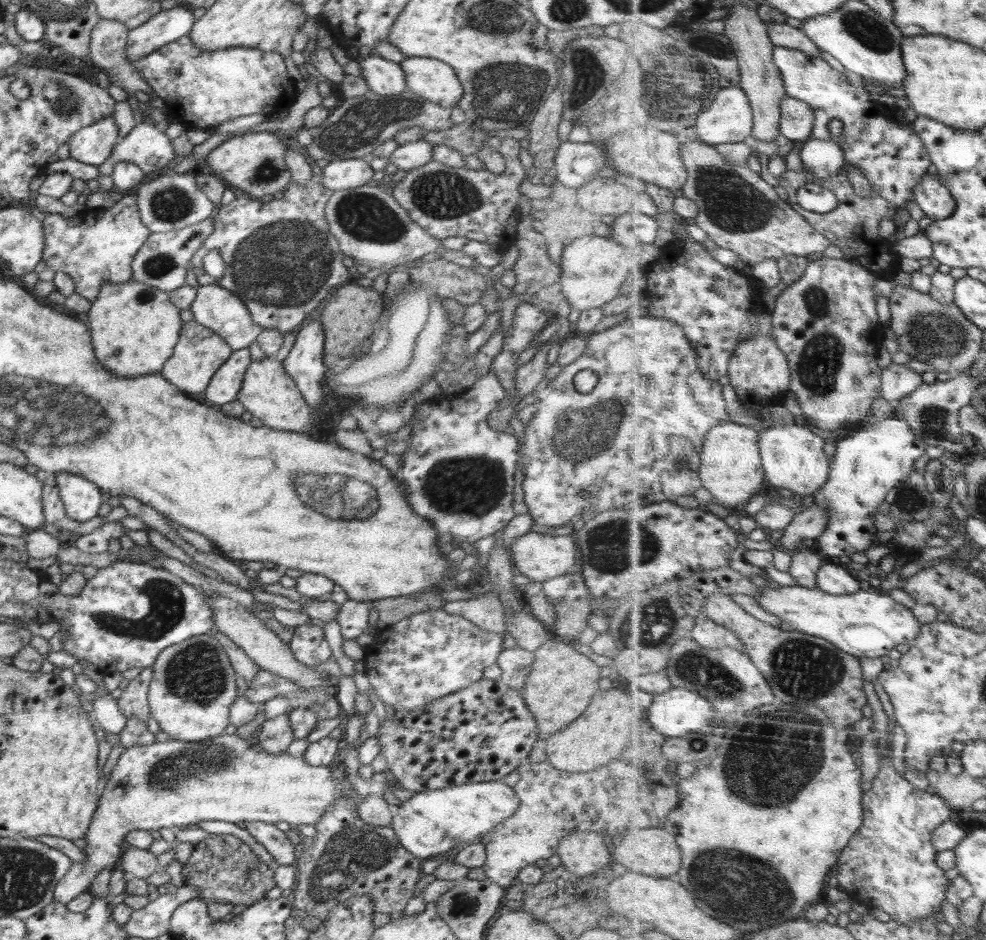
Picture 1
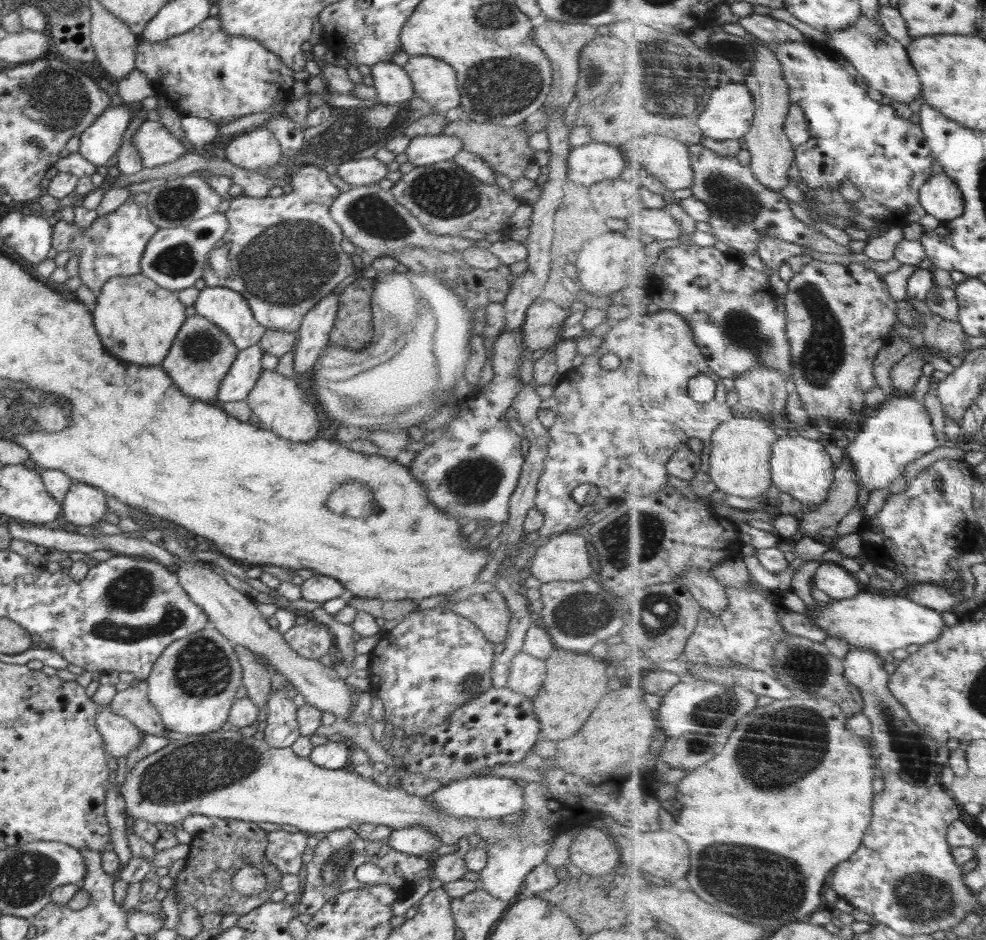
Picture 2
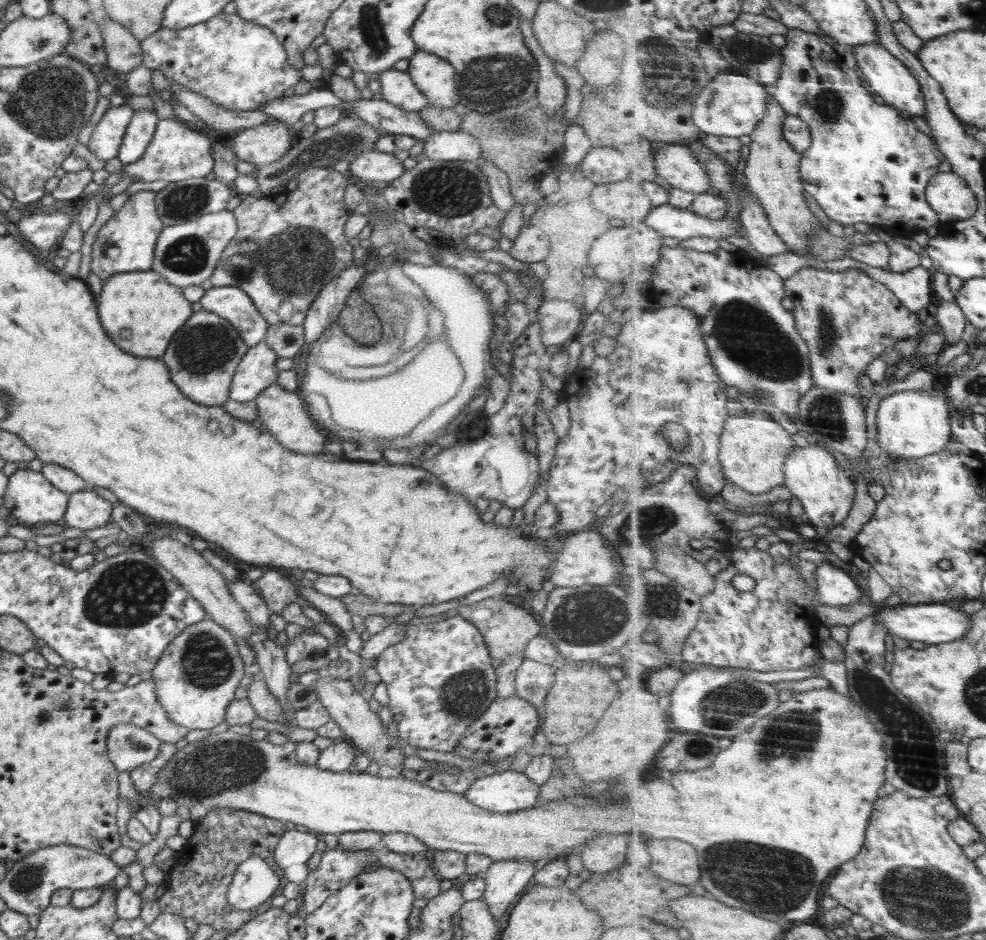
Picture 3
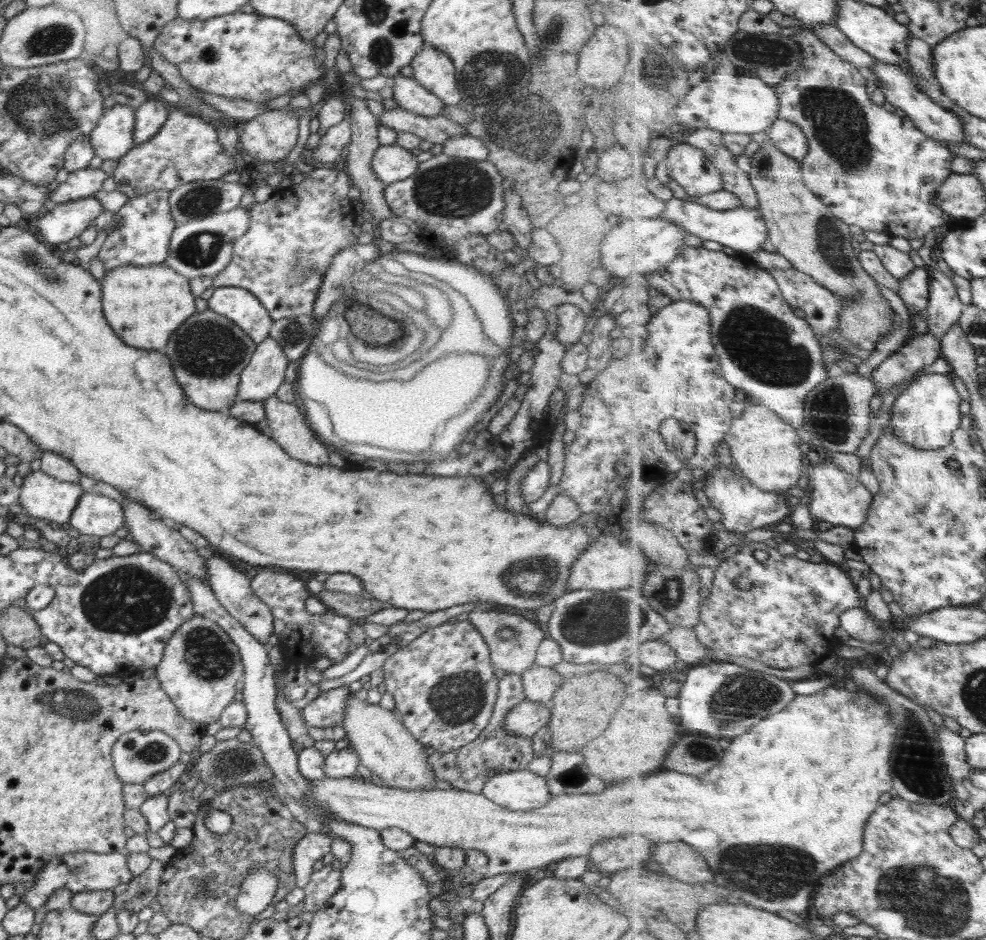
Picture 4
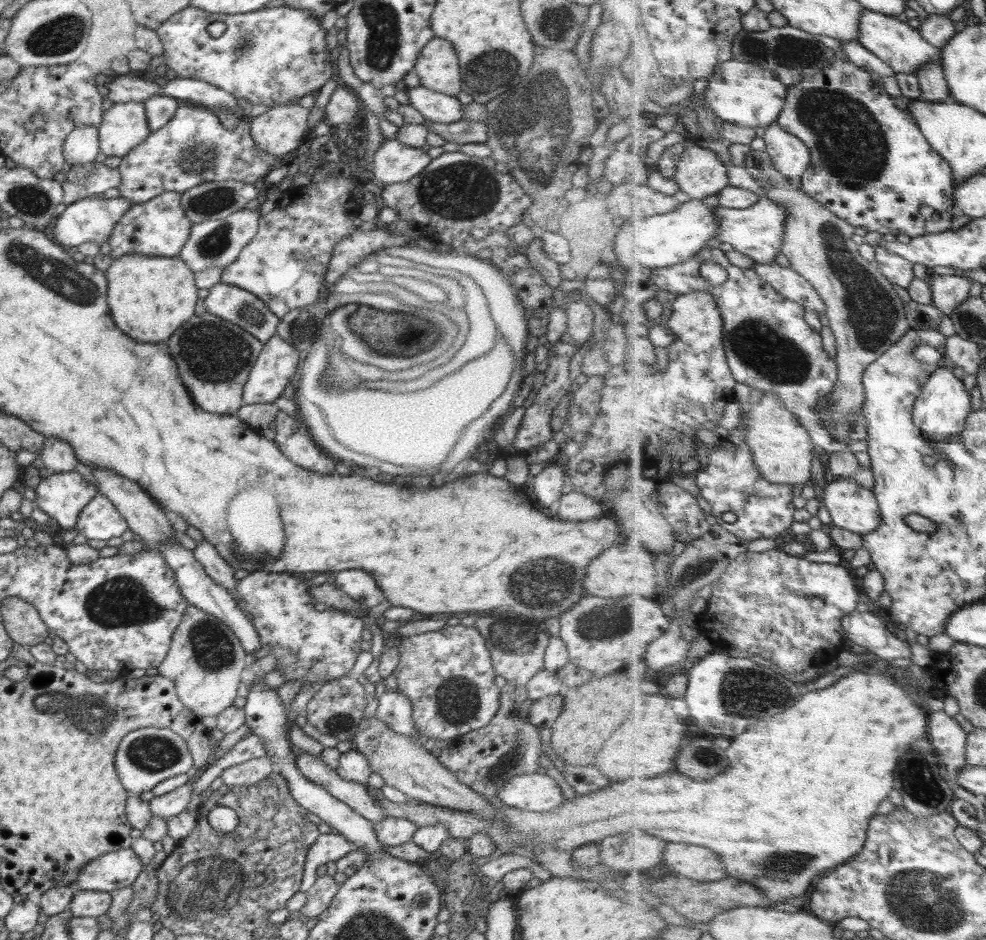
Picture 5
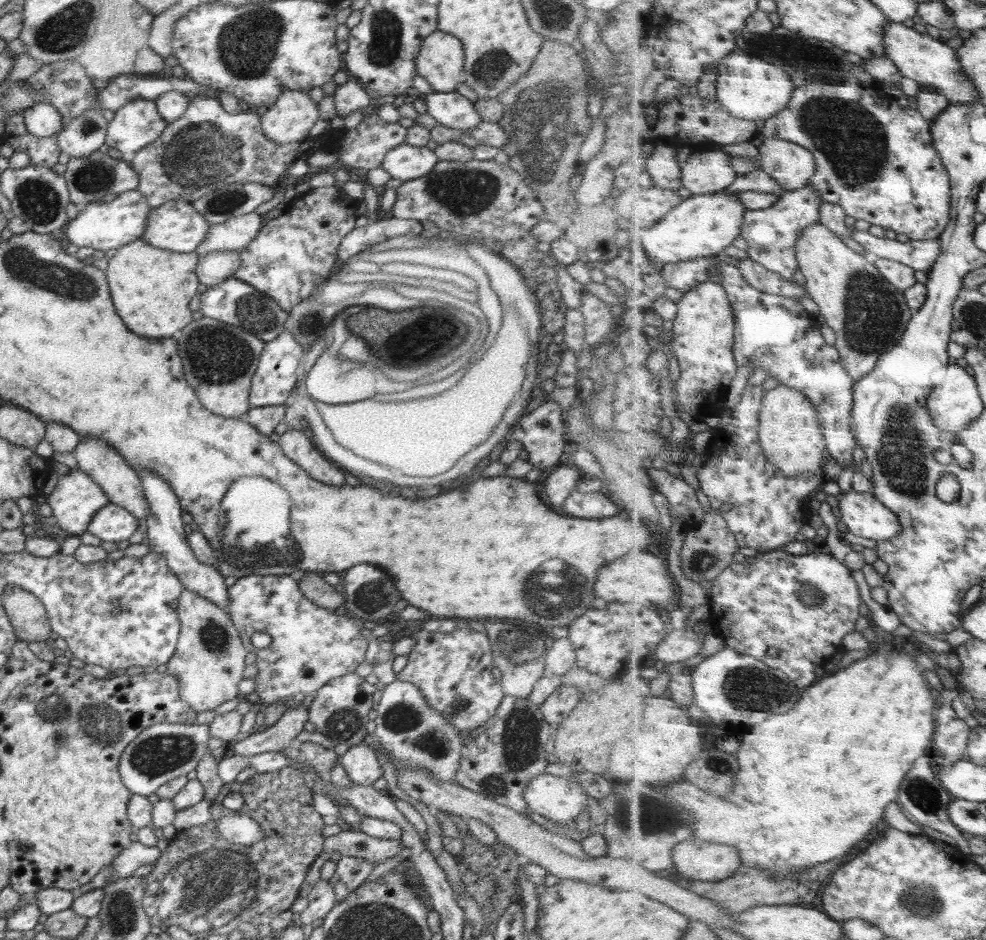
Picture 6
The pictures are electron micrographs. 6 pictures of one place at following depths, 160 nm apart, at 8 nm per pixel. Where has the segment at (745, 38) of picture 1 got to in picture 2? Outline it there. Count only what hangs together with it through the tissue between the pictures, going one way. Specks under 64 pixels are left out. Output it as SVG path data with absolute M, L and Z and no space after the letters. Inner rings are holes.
M754 42L756 64L752 67L752 74L746 84L755 94L756 118L751 131L745 136L748 150L752 154L750 168L761 183L780 192L781 188L790 186L790 166L797 160L798 147L791 141L787 133L787 118L791 114L791 85L785 76L783 64L775 50L767 44Z

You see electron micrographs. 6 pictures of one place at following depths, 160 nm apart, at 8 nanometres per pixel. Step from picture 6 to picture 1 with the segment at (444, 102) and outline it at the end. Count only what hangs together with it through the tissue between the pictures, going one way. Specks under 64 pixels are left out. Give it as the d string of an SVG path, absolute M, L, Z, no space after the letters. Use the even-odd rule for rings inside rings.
M372 53L359 62L361 76L369 91L384 96L398 96L407 90L404 71L399 63Z

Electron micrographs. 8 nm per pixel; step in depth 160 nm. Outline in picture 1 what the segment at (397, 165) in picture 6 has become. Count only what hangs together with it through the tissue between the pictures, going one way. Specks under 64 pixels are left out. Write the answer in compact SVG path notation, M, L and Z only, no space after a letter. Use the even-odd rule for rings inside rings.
M360 159L335 160L321 169L321 183L331 191L372 183L374 170Z

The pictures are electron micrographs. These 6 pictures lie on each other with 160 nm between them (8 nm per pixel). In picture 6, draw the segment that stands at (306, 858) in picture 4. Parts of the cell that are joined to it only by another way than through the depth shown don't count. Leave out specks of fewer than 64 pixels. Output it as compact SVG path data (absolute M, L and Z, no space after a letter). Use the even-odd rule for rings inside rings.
M356 829L340 831L336 835L326 837L321 853L308 869L300 887L299 896L308 896L312 887L320 880L322 865L334 850L339 850L342 855L365 858L367 861L379 864L396 856L401 847L403 845L400 838L399 840L382 840Z

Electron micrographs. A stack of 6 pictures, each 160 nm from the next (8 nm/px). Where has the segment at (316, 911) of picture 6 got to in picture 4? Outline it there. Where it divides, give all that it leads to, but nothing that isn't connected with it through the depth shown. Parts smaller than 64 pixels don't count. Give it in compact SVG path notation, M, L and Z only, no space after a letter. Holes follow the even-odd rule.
M326 864L322 869L311 874L310 882L305 884L304 911L316 912L340 888L341 866Z

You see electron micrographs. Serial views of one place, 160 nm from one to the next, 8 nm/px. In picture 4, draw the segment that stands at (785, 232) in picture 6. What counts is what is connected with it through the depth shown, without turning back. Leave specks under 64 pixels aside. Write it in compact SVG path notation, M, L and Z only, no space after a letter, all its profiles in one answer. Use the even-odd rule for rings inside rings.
M673 198L667 201L668 208L662 218L667 218L676 224L682 224L688 233L699 237L704 242L710 240L729 246L736 252L754 254L764 250L764 244L771 240L771 229L760 208L744 206L732 210L716 210L704 203L686 199Z

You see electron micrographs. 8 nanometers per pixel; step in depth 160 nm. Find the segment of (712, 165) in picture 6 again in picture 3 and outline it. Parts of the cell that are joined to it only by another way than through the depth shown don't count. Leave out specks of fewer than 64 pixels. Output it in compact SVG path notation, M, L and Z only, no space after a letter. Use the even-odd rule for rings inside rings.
M672 143L660 145L656 147L651 157L654 158L659 178L668 186L673 185L676 188L697 194L706 193L710 188L714 187L714 181L711 180L711 175L710 172L707 171L706 164L703 164L702 161L698 159L694 149L690 147L690 144Z

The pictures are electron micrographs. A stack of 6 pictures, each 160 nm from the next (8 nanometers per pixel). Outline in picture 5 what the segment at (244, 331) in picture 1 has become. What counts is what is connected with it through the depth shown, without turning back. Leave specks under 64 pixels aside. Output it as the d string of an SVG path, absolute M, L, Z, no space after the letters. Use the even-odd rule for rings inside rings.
M220 281L209 289L204 304L208 313L218 315L221 319L232 322L232 324L237 324L240 328L255 336L261 343L268 342L271 336L277 334L276 327L281 318L270 312L263 300L243 288L224 284Z

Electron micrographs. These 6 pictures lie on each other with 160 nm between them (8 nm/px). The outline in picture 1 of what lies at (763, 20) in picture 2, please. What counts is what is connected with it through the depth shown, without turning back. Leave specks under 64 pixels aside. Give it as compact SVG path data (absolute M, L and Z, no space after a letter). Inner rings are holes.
M781 18L766 22L771 39L775 41L776 46L800 49L812 56L820 56L820 47L814 42L802 28L794 28L785 23Z

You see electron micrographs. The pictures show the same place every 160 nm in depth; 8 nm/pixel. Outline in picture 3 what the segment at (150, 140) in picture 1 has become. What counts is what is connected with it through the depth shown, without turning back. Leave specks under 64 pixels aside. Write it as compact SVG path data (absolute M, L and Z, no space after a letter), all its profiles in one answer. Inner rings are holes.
M162 119L158 121L143 155L136 162L128 164L123 175L144 182L166 180L169 183L179 183L189 178L205 178L213 172L214 159L210 153L212 147L208 133L192 129L179 119Z

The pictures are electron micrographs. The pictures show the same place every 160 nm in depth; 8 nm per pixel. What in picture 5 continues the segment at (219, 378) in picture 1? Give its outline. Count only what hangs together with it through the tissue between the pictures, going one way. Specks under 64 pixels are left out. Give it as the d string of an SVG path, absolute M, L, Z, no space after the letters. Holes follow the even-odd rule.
M277 334L263 348L243 388L244 404L274 403L286 385L298 375L303 353Z

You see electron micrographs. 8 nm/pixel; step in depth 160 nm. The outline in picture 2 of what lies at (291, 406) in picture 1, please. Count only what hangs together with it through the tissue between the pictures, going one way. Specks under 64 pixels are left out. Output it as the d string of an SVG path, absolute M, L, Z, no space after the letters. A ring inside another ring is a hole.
M264 369L258 375L257 383L245 401L249 404L251 411L258 416L259 426L263 429L274 432L284 440L310 442L310 440L318 439L321 424L314 406L297 383L297 380L281 375L275 369Z

